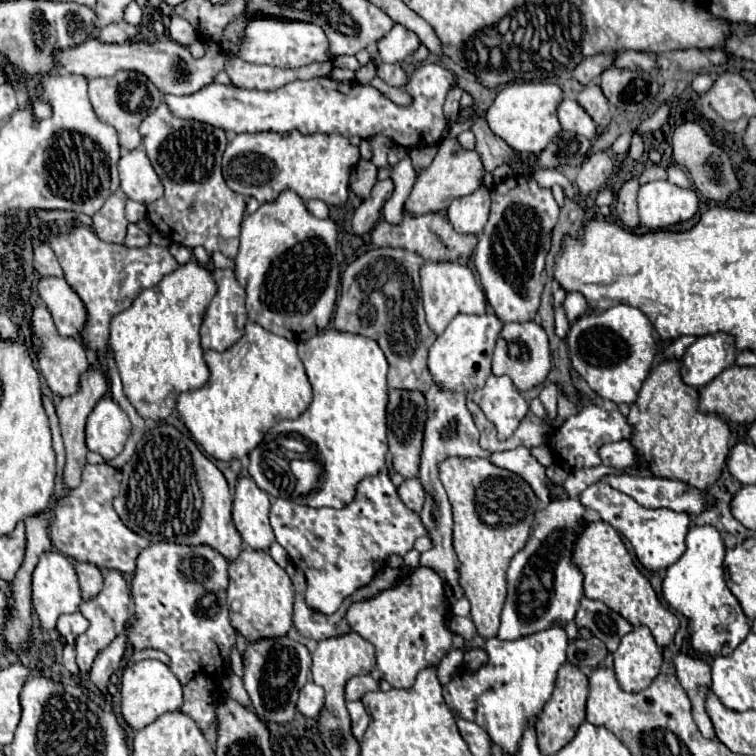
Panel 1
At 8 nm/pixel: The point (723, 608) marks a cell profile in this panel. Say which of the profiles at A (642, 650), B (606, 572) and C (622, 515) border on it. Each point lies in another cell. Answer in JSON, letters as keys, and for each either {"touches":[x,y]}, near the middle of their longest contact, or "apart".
{"A":"apart","B":{"touches":[667,606]},"C":{"touches":[683,552]}}

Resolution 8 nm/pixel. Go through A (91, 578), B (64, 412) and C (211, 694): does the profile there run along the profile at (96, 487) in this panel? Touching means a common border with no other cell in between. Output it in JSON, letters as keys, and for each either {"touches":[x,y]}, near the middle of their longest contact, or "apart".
{"A":{"touches":[90,563]},"B":{"touches":[64,453]},"C":{"touches":[138,555]}}

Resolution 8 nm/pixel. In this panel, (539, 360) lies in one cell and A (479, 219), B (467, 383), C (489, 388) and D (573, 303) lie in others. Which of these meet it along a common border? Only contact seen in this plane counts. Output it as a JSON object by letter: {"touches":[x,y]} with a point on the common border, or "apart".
{"A":"apart","B":{"touches":[493,349]},"C":{"touches":[509,379]},"D":"apart"}

